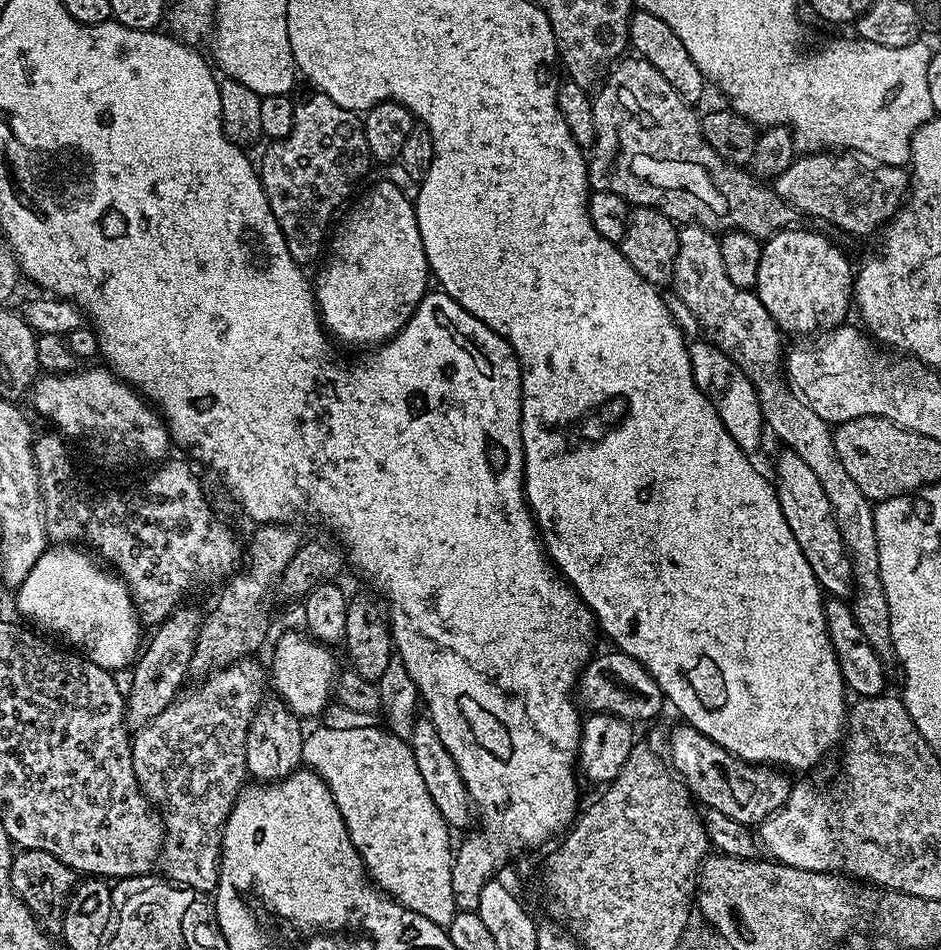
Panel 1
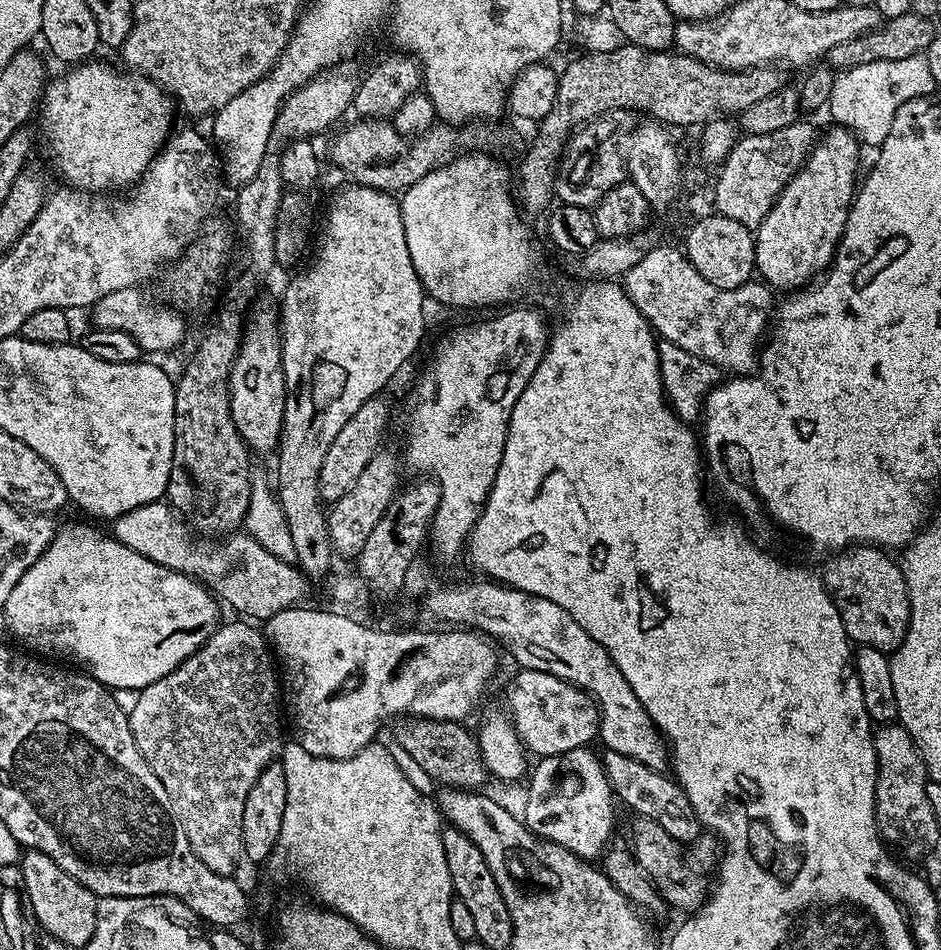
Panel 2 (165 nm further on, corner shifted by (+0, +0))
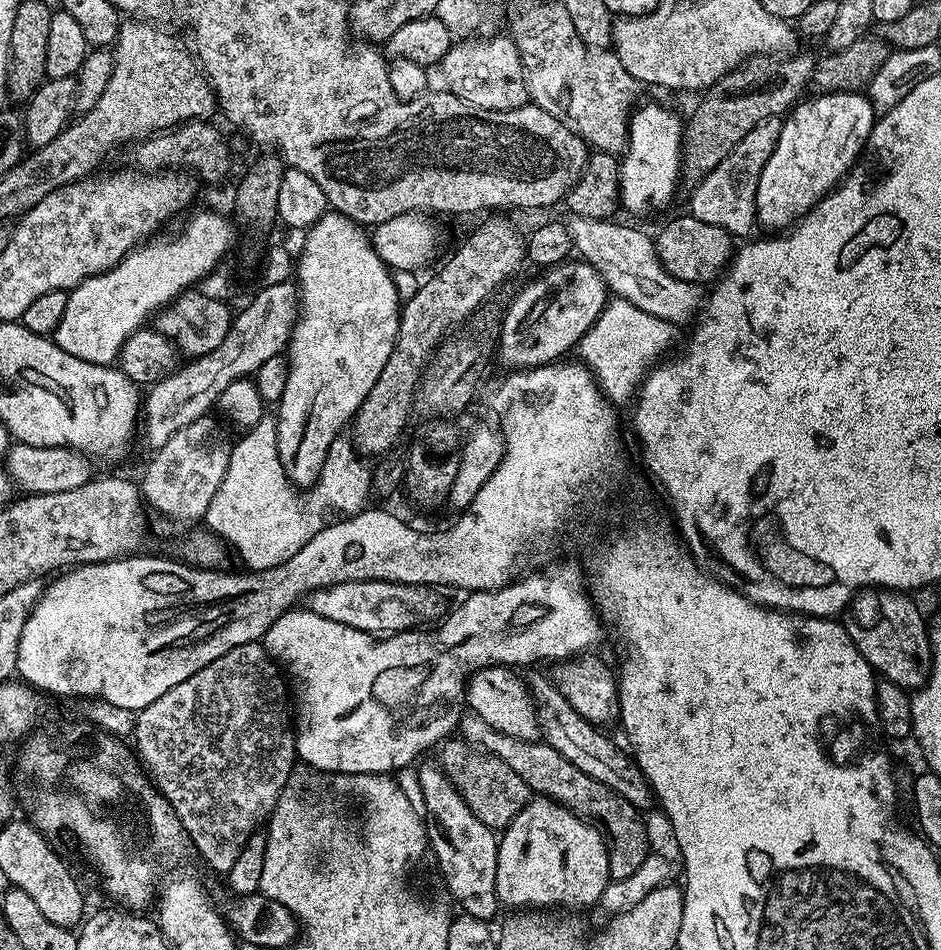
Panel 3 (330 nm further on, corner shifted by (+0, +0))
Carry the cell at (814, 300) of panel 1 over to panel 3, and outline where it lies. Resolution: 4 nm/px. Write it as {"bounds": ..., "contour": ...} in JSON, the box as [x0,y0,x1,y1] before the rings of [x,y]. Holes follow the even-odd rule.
{"bounds":[756,92,878,229],"contour":[[[832,92],[817,97],[817,100],[810,100],[806,104],[797,103],[783,121],[776,149],[771,154],[757,186],[756,218],[760,228],[791,229],[797,222],[804,220],[851,173],[868,143],[872,125],[876,123],[878,116],[865,95],[860,92]]]}

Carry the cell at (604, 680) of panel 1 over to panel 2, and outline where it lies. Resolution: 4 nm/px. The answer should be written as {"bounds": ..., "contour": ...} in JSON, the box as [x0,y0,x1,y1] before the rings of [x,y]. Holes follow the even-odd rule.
{"bounds":[504,668,600,756],"contour":[[[526,668],[517,673],[504,692],[504,704],[512,729],[531,755],[562,756],[570,750],[589,747],[591,740],[599,737],[600,708],[588,693],[542,670]]]}

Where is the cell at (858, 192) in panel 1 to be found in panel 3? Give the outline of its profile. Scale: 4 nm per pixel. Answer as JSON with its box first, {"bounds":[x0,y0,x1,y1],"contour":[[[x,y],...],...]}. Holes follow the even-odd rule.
{"bounds":[690,116,783,238],"contour":[[[771,116],[766,122],[759,123],[750,130],[715,170],[708,172],[703,180],[695,185],[696,190],[690,200],[690,214],[699,221],[725,229],[736,238],[748,233],[752,226],[754,228],[757,223],[757,186],[771,154],[776,149],[782,129],[783,119]]]}

